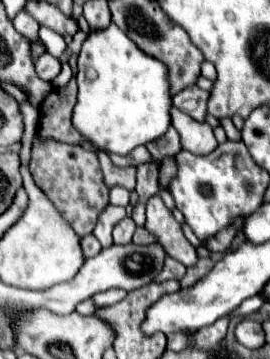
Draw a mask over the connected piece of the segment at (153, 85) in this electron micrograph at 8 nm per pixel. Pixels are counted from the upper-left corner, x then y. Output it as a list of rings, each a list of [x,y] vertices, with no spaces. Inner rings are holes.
[[[115,23],[87,37],[77,67],[79,95],[73,125],[91,143],[103,151],[127,155],[135,147],[165,135],[171,125],[173,105],[165,65],[145,55]]]

